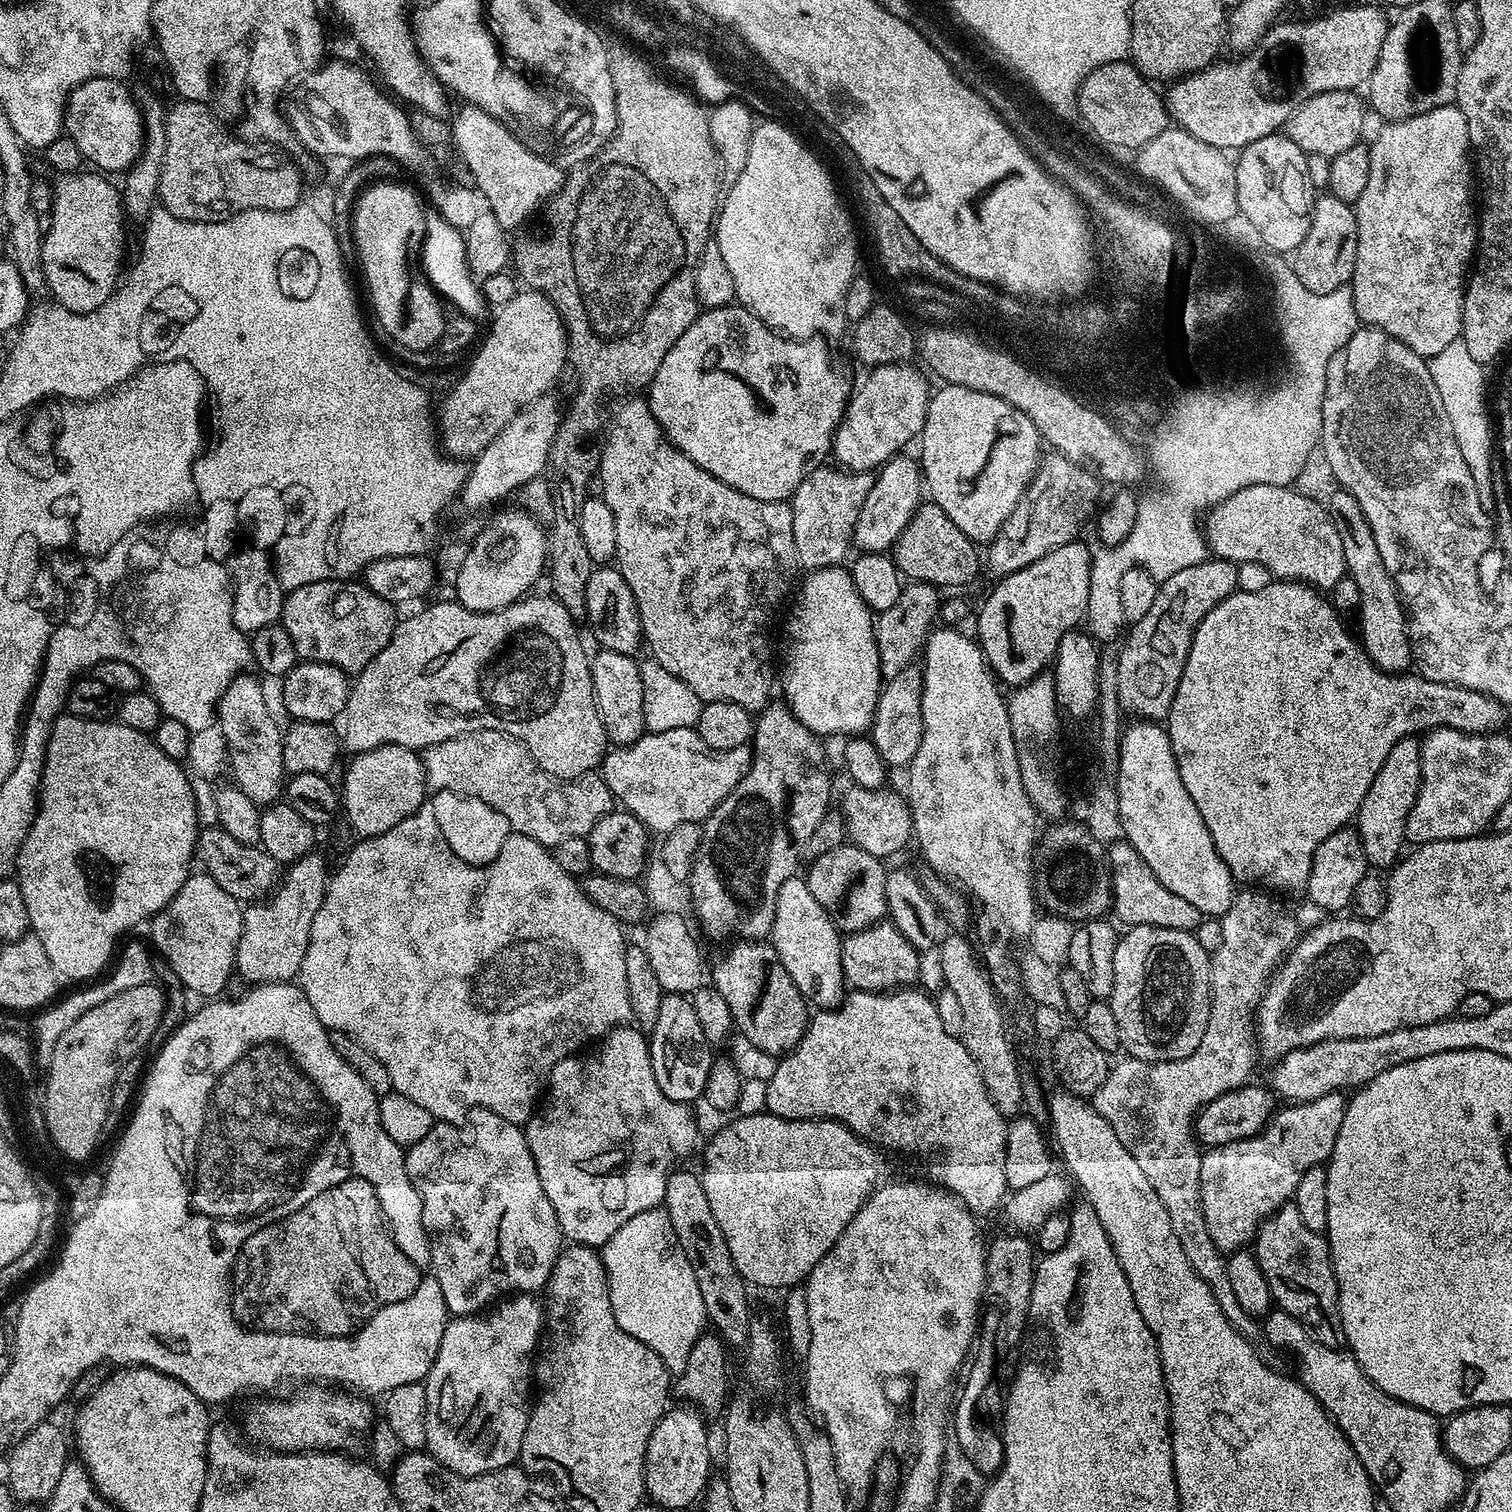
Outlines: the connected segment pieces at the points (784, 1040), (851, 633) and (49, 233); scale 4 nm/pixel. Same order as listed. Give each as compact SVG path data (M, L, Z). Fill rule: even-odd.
M736 942L732 949L716 964L716 969L711 969L710 980L726 998L730 1008L732 1021L735 1027L757 1048L760 1052L769 1052L775 1058L783 1057L795 1048L799 1040L804 1037L808 1029L810 1019L810 1008L806 1003L804 995L794 986L794 978L786 974L786 966L778 958L775 948L768 942Z
M847 567L818 568L807 575L804 581L799 581L795 593L796 605L788 620L788 657L784 660L783 699L798 722L821 738L851 738L867 733L876 715L876 703L882 687L874 613L866 606L866 602L862 602Z
M96 170L65 172L57 175L55 179L56 180L54 180L54 183L52 184L52 207L50 209L52 225L47 225L46 231L43 233L43 244L41 246L41 270L45 274L46 288L48 292L52 291L52 296L56 299L53 301L61 308L65 308L71 312L97 312L102 306L102 302L106 302L106 298L110 298L112 293L116 291L118 281L121 279L120 267L124 264L124 224L126 225L122 192L117 185L115 188L115 186L108 181L111 179L109 179L107 175L101 174Z

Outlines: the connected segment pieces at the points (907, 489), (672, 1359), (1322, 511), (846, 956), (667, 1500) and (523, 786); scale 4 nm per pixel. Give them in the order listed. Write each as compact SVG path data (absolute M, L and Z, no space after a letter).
M901 454L887 460L873 479L870 494L866 494L866 502L862 502L856 529L852 531L852 544L860 547L861 553L887 553L902 530L906 530L906 526L912 521L912 515L922 503L920 492L922 496L925 488L922 469L913 457L911 460L908 454Z
M663 1207L651 1208L642 1214L634 1214L630 1222L618 1226L614 1234L602 1246L604 1273L608 1275L608 1293L614 1310L614 1318L626 1334L638 1338L668 1367L669 1373L679 1374L684 1371L690 1358L690 1350L698 1338L703 1336L708 1324L706 1306L702 1302L702 1290L698 1290L698 1278L694 1278L694 1270L680 1249L678 1238L674 1234L674 1226L670 1226L670 1218Z
M1248 484L1242 490L1238 490L1230 498L1226 498L1222 503L1215 505L1211 509L1208 524L1206 520L1206 543L1213 557L1222 560L1231 560L1237 566L1244 564L1261 564L1268 572L1273 572L1273 577L1280 580L1291 580L1293 582L1307 582L1311 587L1317 590L1331 590L1346 574L1346 558L1342 554L1342 537L1338 535L1338 530L1332 521L1332 514L1321 501L1312 500L1310 497L1304 497L1296 492L1295 487L1282 484Z
M891 922L872 924L861 932L849 932L843 937L842 970L844 979L858 992L891 992L915 985L920 978L920 954Z
M692 1406L669 1407L664 1417L657 1422L650 1434L650 1442L644 1455L644 1491L647 1499L653 1504L659 1504L661 1509L688 1508L692 1503L703 1497L709 1485L708 1471L712 1468L712 1456L708 1453L708 1428L705 1417Z
M498 730L461 732L446 742L438 742L423 749L422 759L424 782L433 793L452 791L481 799L507 819L512 832L522 834L526 838L534 838L534 842L543 844L549 850L558 846L558 842L563 842L565 838L587 838L594 822L598 822L598 818L602 818L614 808L614 797L606 786L603 775L589 774L581 776L579 780L557 780L549 772L542 770L538 762L534 762L523 742Z

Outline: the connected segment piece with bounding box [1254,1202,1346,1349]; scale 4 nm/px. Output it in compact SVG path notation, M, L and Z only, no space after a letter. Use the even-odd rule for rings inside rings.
M1295 1203L1283 1204L1275 1214L1260 1225L1254 1241L1254 1255L1270 1286L1270 1294L1275 1307L1281 1312L1288 1312L1294 1318L1298 1318L1312 1331L1312 1337L1318 1342L1331 1348L1343 1349L1346 1341L1338 1306L1336 1275L1332 1269L1332 1252L1328 1248L1327 1239L1321 1233L1310 1230L1306 1222L1302 1222L1302 1214L1298 1214Z

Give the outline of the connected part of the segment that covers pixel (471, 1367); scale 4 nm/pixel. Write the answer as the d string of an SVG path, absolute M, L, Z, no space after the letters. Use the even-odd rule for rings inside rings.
M512 1294L483 1314L457 1316L449 1319L448 1323L445 1324L442 1342L438 1346L438 1354L434 1358L432 1368L428 1371L423 1385L426 1390L426 1448L432 1459L439 1462L447 1471L455 1472L458 1476L481 1476L499 1468L507 1468L519 1457L530 1411L530 1392L528 1396L528 1387L533 1387L534 1384L534 1357L538 1351L544 1327L544 1310L541 1301L539 1299L536 1301L536 1299L537 1297L532 1294Z

